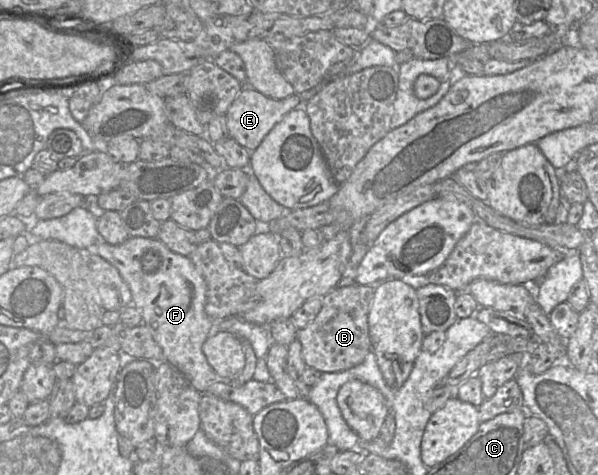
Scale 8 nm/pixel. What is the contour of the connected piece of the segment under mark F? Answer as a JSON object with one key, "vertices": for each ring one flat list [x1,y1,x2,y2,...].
{"vertices":[[99,235,93,251,118,269,131,290,132,305,141,313,142,324,150,328,154,340,161,347,165,362,178,369,201,395,211,384,223,379,212,369,202,351,214,320,205,313,206,283,188,256,171,251,158,238,144,237,129,237,121,245,110,245]]}

